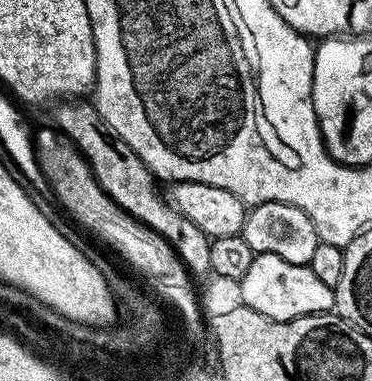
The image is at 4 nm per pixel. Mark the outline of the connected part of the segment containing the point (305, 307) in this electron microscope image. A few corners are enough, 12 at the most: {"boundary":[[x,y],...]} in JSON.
{"boundary":[[256,254],[237,290],[273,320],[334,311],[335,292],[281,256]]}

